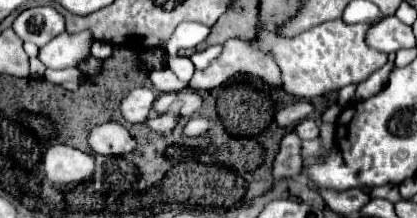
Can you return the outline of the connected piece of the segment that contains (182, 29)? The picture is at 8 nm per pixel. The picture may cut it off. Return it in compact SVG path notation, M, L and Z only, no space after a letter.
M183 22L178 25L166 44L167 66L171 66L169 64L169 54L171 52L177 52L181 48L195 48L197 44L201 44L207 38L207 34L209 34L209 28L205 24L199 24L199 22Z

